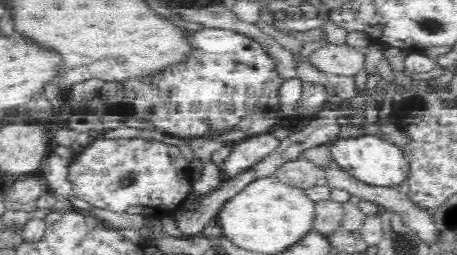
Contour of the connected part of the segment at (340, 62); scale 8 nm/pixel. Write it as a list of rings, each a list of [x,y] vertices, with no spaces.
[[[326,42],[311,53],[310,60],[324,72],[354,76],[364,69],[366,55],[364,49],[356,49],[346,42],[342,45]]]

